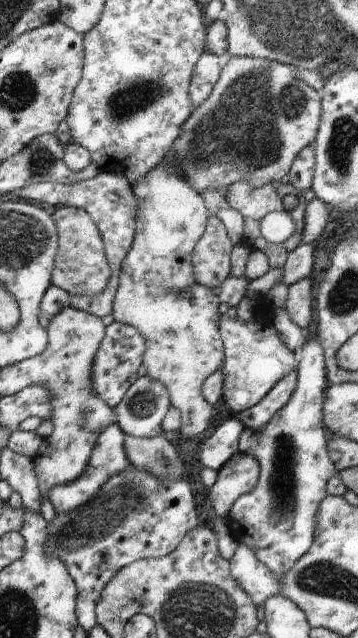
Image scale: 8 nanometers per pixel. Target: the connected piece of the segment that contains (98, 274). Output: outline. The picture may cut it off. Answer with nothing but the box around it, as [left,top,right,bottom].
[51,205,111,297]

